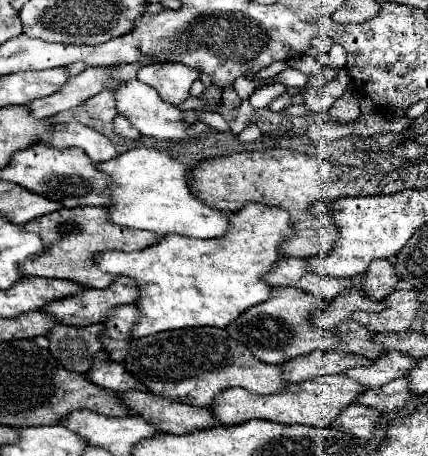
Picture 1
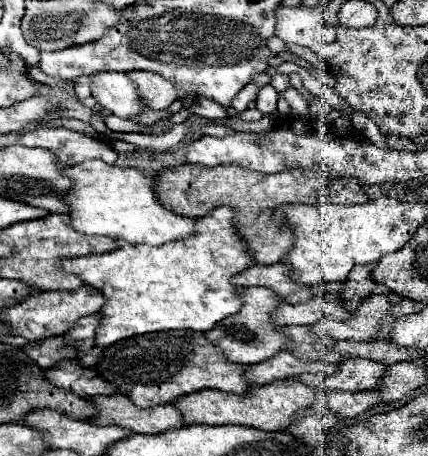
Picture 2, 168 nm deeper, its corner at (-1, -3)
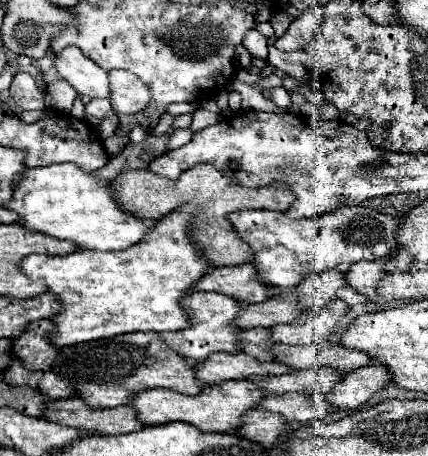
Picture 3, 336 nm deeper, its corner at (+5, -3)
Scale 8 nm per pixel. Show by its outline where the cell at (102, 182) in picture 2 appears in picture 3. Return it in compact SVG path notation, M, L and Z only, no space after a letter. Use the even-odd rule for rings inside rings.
M59 163L59 165L27 169L25 173L17 175L15 185L17 185L17 189L13 189L13 197L3 207L13 209L19 215L17 223L29 231L39 231L39 233L51 235L55 239L71 241L79 249L91 249L91 251L127 249L127 247L139 243L145 237L145 233L151 229L151 221L137 219L135 215L129 215L119 209L119 205L113 199L111 189L109 189L109 183L97 181L95 177L87 175L83 169L79 169L73 163Z

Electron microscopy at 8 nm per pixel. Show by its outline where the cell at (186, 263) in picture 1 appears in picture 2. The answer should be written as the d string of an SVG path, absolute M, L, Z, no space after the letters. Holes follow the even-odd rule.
M217 207L211 215L197 219L197 233L185 237L183 241L171 241L167 245L125 245L111 253L101 255L83 255L73 259L63 259L61 269L81 277L85 283L97 287L107 303L101 309L103 323L97 331L97 345L109 347L121 339L145 335L151 331L169 331L169 329L191 329L191 331L209 331L215 323L223 321L229 315L239 313L241 293L231 279L255 265L253 253L245 239L239 235L239 229L233 221L231 207Z

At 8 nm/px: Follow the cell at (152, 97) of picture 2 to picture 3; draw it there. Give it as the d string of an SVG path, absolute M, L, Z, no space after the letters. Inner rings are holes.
M109 71L109 101L113 105L115 113L139 113L145 109L145 105L151 99L149 89L129 71Z

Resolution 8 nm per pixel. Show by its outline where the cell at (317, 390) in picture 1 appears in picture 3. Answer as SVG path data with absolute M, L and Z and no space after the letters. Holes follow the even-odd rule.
M225 381L219 385L207 385L197 395L181 395L171 389L149 389L139 391L131 405L137 409L137 419L143 425L163 425L171 421L183 421L197 427L203 433L235 433L237 425L241 425L241 415L249 409L255 409L267 393L251 383L251 381Z

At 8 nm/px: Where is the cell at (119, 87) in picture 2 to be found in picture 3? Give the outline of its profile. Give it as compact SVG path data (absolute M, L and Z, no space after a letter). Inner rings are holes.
M65 47L61 53L55 53L55 69L59 75L79 93L91 99L109 97L107 73L95 65L89 57L85 57L77 47Z

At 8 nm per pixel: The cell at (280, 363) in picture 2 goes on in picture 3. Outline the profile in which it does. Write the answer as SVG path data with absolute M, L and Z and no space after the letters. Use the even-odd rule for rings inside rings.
M217 353L197 363L193 369L197 379L207 385L229 379L247 379L251 375L283 375L291 371L289 367L275 361L263 363L245 353Z

